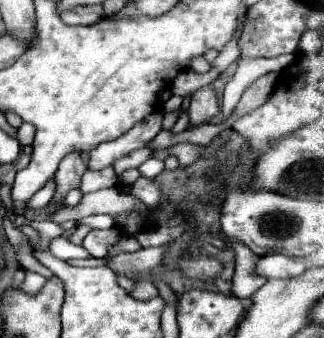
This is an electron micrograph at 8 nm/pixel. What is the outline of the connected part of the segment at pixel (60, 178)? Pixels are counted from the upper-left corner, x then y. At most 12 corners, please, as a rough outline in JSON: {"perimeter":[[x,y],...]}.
{"perimeter":[[67,155],[55,173],[53,203],[79,189],[85,173],[81,155]]}

